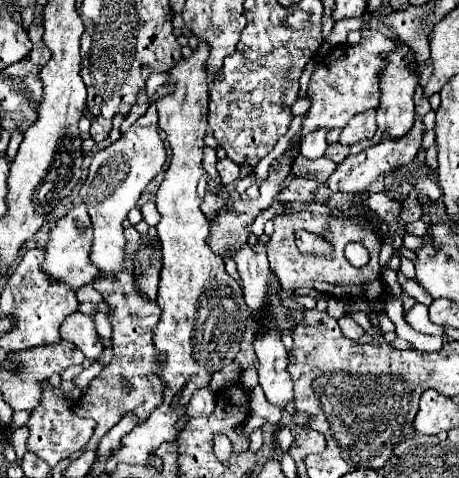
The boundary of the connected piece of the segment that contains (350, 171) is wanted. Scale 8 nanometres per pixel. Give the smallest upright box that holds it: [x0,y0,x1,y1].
[315,119,425,203]

